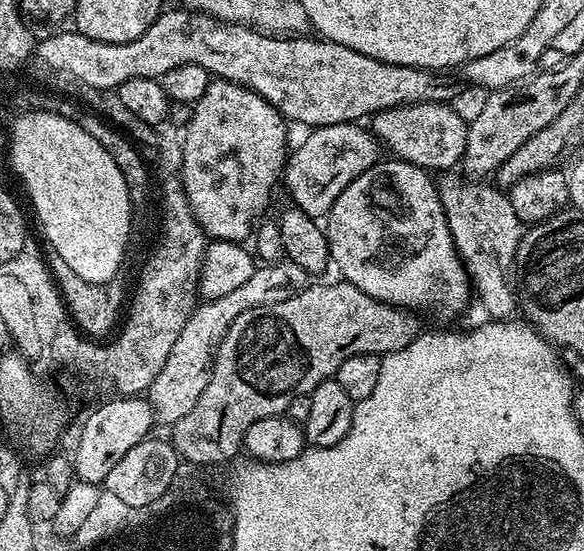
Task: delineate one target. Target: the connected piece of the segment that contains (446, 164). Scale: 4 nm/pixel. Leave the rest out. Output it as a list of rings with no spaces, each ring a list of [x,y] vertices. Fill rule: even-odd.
[[[445,102],[399,105],[396,108],[388,108],[386,111],[373,114],[370,127],[377,138],[383,143],[383,146],[387,150],[389,148],[393,152],[391,154],[399,160],[408,161],[425,171],[433,171],[432,169],[448,171],[455,168],[463,160],[466,139],[468,138],[467,120],[452,108],[454,107]]]

